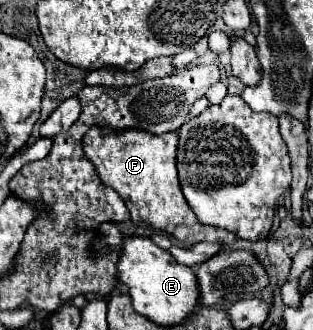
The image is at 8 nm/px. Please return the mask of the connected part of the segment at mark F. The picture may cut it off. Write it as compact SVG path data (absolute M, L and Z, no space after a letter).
M91 127L87 137L83 139L83 147L101 183L115 189L121 195L121 199L125 201L131 213L131 221L135 225L167 231L169 235L173 235L177 241L185 243L187 247L193 247L195 243L201 243L201 241L223 243L225 247L231 247L237 241L233 233L199 223L195 213L187 205L181 193L181 183L179 183L177 165L175 165L177 133L149 135L143 131L127 129L127 131L111 131L103 135L99 127Z

